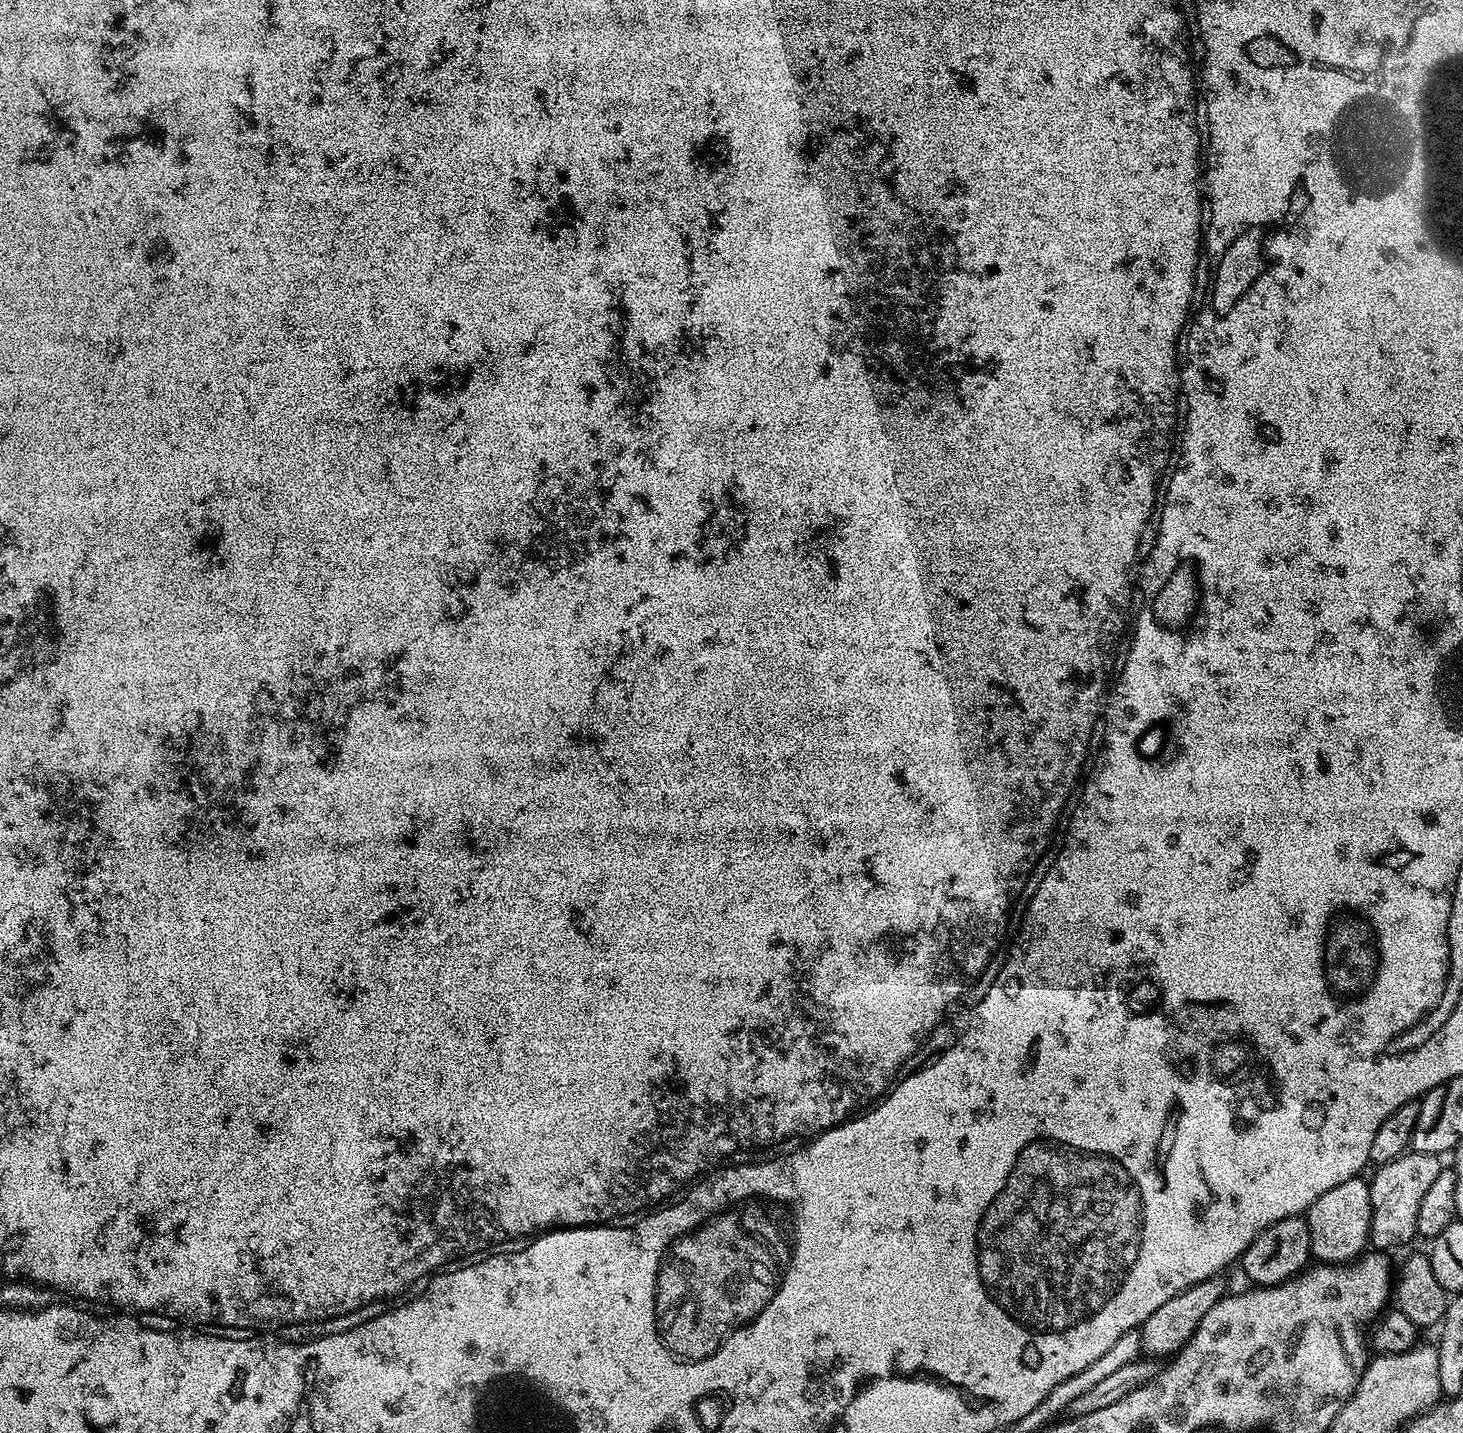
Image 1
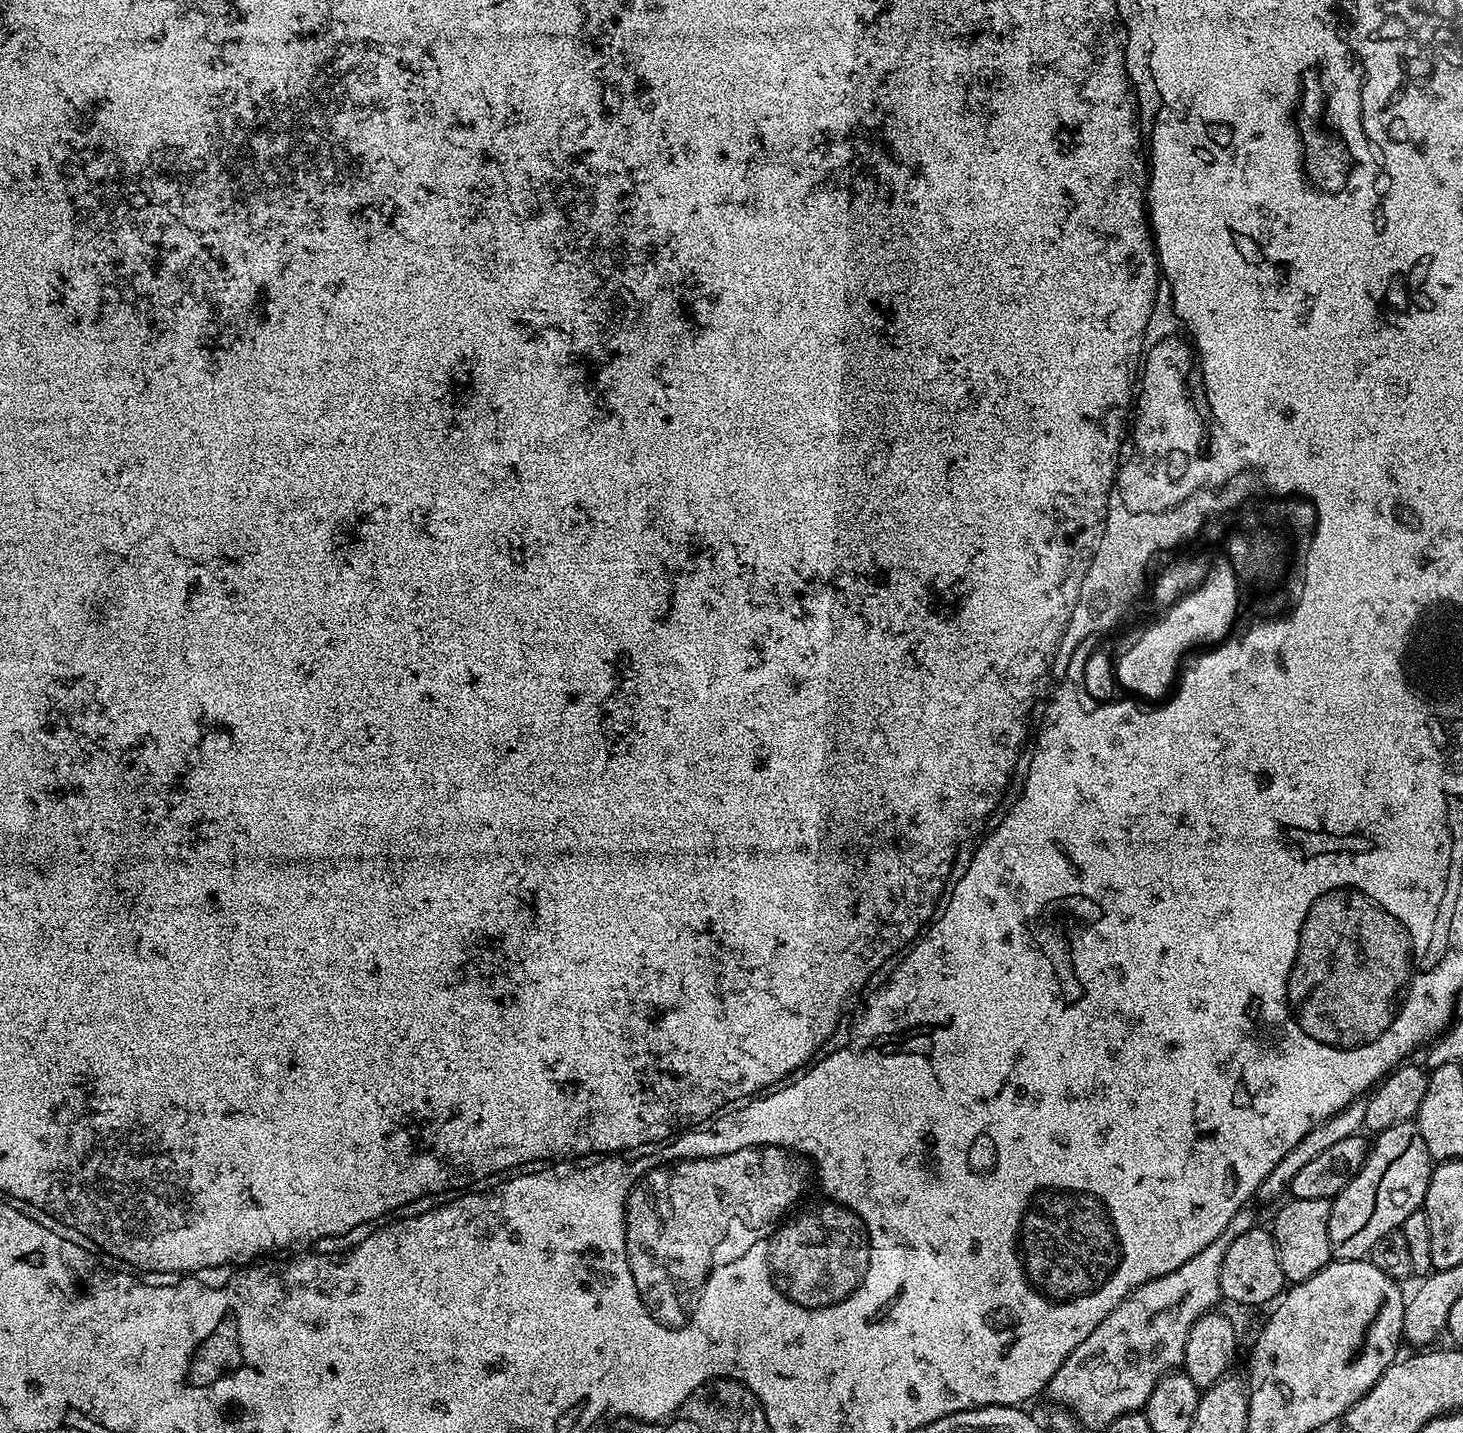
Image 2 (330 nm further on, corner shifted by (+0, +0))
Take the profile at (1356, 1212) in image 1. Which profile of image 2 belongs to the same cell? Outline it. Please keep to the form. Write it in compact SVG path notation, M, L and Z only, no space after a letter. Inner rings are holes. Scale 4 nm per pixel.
M1302 1198L1301 1200L1289 1199L1288 1204L1281 1203L1280 1209L1276 1212L1276 1221L1270 1224L1272 1237L1276 1239L1276 1249L1278 1250L1278 1262L1282 1262L1282 1274L1289 1285L1302 1282L1318 1270L1322 1270L1333 1259L1330 1250L1330 1214L1332 1213L1332 1201L1322 1198Z

